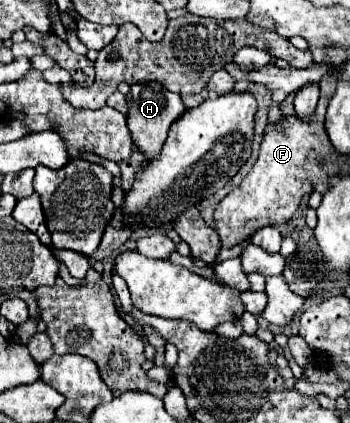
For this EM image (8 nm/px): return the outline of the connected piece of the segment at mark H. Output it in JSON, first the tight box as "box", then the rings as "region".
{"box":[127,83,185,161],"region":[[[135,83],[135,85],[131,85],[131,91],[127,95],[127,105],[129,105],[127,127],[129,127],[131,139],[137,145],[137,149],[147,157],[147,161],[153,161],[161,153],[169,127],[177,119],[181,119],[181,115],[185,113],[181,97],[177,93],[167,91],[159,83]]]}

